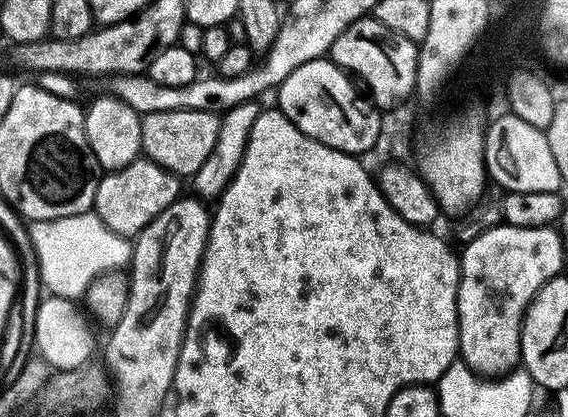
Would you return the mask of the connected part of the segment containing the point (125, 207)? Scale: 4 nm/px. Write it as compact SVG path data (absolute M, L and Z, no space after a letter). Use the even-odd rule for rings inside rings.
M137 157L126 167L111 170L98 180L93 210L118 235L137 236L165 207L179 198L179 176L147 157Z

